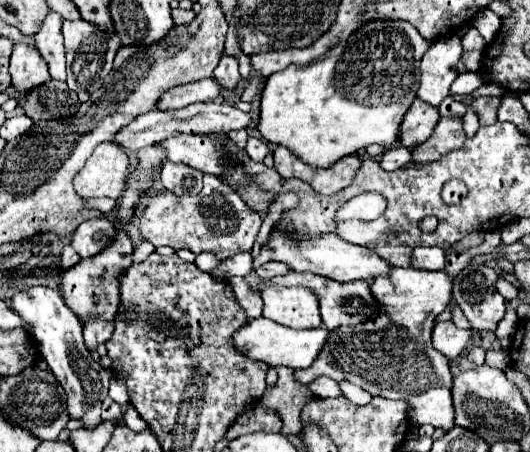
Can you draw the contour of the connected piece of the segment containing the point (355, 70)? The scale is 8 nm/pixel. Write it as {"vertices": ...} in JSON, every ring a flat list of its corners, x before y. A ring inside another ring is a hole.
{"vertices":[[376,19,376,21,368,21,362,25,362,31,356,31,348,37,348,41,344,45,338,45,338,47,332,47,322,59,318,61,312,61,310,65,304,65,304,67,296,67,296,65,290,65,286,67,284,71,280,73,274,73,266,79,266,85,264,85,264,91,262,91,262,103,260,103,260,121,258,121,258,131,260,135,268,141,268,143,274,143,274,145,282,145,286,149,290,149,298,159,302,159,304,163,312,165,312,167,320,167,320,169,328,169,332,167,334,163,338,163,342,157,346,155,352,155,356,153,358,149,364,149,372,143,380,143,384,147,390,147,398,141,398,129,400,129,400,123,402,123,402,117,404,113,408,111,408,107,412,105,412,101,416,99,416,91,418,91,418,85,420,85,420,59,424,57,424,53,432,47,432,41,424,39,418,29,406,21,398,21,398,19]]}

